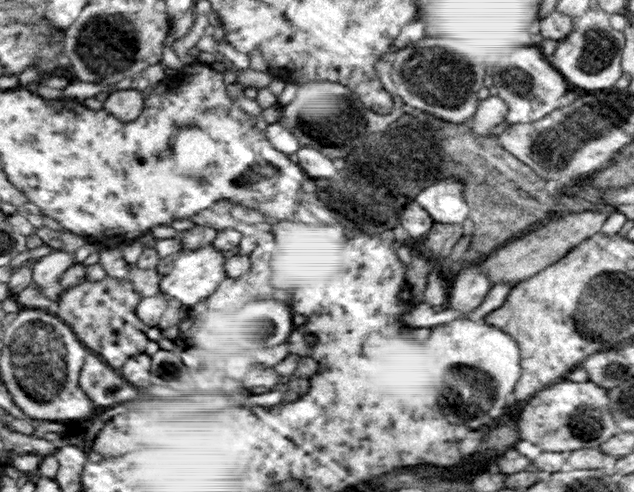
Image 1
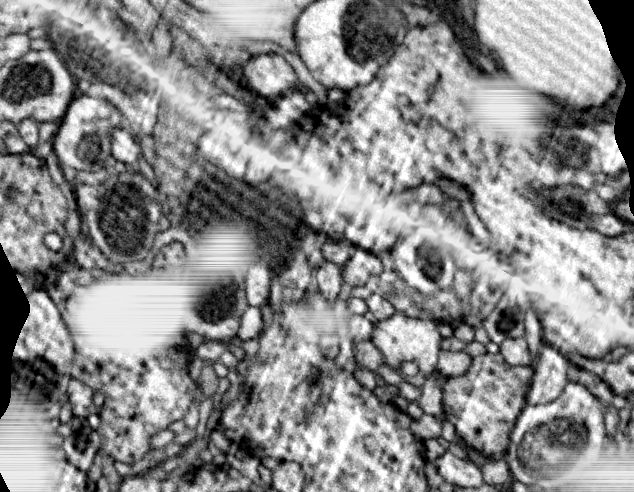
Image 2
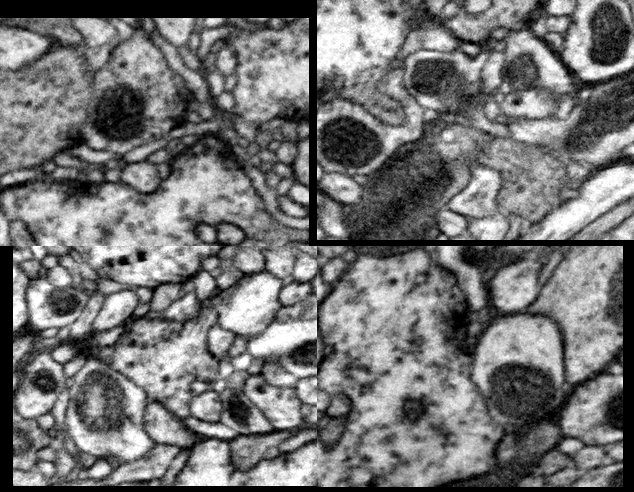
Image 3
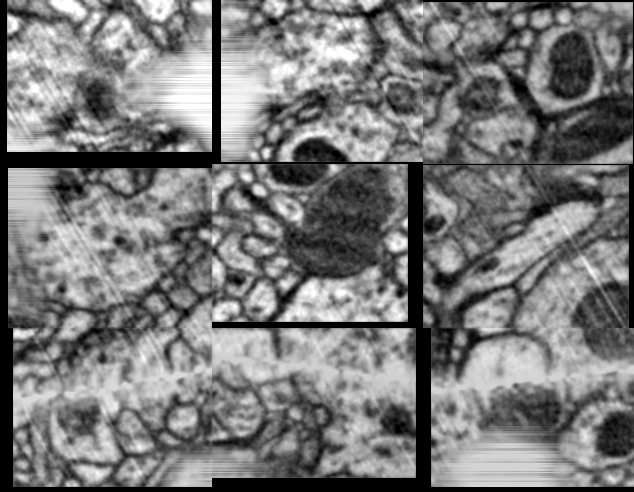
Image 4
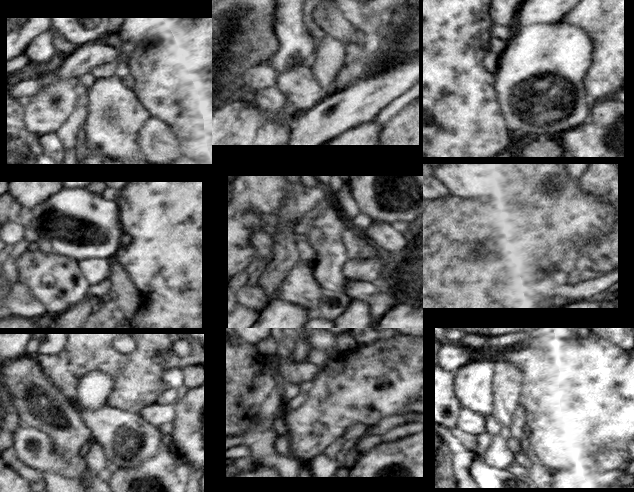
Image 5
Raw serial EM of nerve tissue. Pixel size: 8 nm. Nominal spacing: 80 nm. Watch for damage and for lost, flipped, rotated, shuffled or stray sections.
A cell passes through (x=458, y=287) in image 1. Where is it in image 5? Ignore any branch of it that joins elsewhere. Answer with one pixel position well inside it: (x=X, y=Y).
(x=547, y=3)

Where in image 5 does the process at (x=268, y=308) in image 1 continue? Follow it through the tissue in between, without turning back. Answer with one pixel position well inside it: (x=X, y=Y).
(x=79, y=225)

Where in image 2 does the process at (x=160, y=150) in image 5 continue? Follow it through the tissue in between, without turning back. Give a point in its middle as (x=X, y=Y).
(x=548, y=378)

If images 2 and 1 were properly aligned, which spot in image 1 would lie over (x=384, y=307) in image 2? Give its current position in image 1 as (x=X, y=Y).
(x=234, y=268)

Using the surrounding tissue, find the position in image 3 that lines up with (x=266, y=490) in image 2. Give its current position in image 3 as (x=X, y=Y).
(x=140, y=150)

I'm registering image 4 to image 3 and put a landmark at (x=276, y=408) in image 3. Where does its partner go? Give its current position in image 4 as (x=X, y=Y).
(x=236, y=415)

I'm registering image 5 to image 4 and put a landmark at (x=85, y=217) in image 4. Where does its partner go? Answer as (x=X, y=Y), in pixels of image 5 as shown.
(x=579, y=367)

